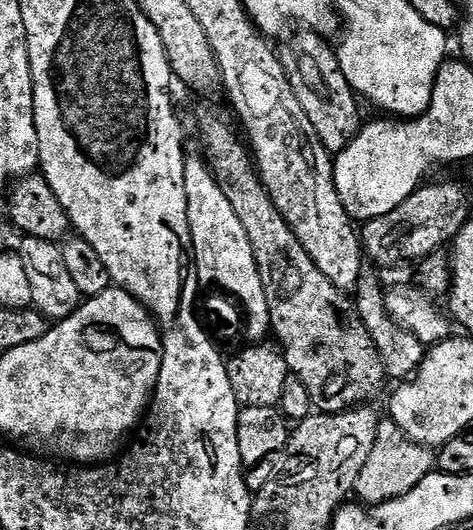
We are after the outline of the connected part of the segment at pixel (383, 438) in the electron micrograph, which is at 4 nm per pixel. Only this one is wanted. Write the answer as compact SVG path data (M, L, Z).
M382 421L378 425L378 433L374 437L374 449L370 449L370 457L362 465L362 473L358 473L355 498L364 505L385 503L394 497L402 497L414 489L422 481L422 477L431 475L436 467L436 455L431 450L406 437L402 429L391 421Z

